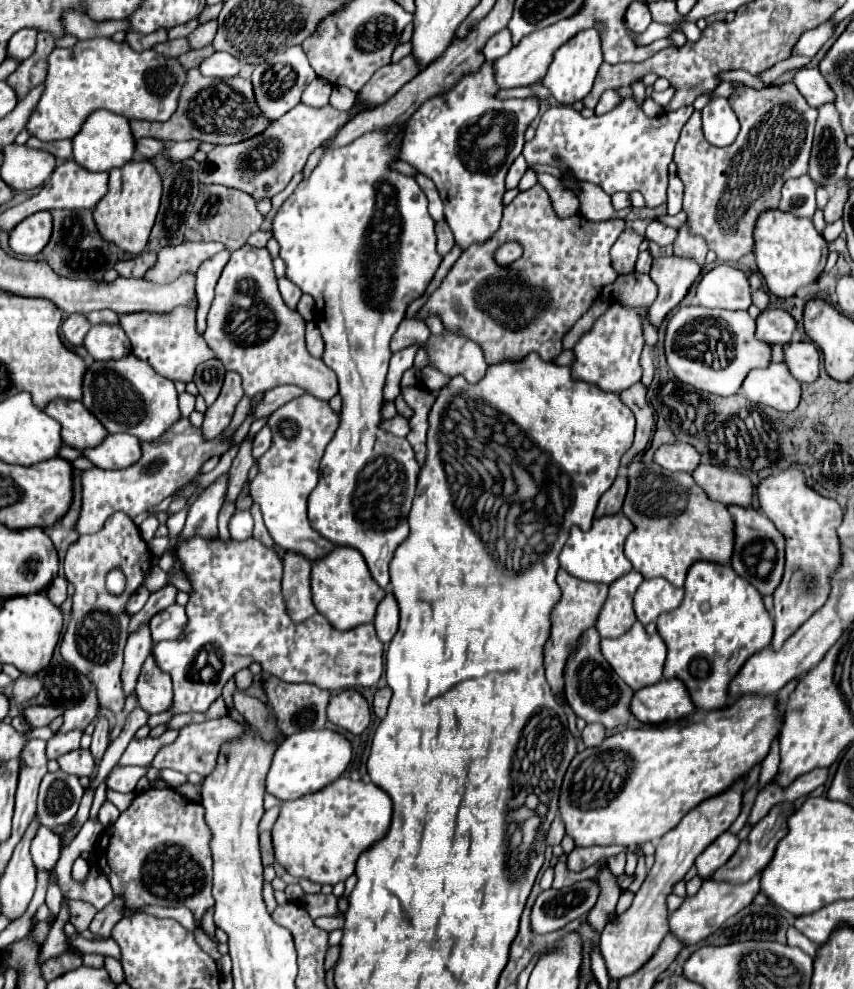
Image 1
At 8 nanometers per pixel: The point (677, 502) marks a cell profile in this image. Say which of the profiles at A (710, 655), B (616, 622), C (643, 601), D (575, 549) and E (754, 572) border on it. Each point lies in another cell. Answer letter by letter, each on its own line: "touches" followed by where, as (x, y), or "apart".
A: touches (705, 560)
B: touches (639, 572)
C: touches (665, 579)
D: touches (626, 538)
E: touches (733, 532)

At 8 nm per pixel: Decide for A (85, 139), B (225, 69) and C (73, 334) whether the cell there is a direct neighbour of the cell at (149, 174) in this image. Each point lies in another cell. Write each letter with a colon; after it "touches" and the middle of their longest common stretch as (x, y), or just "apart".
A: touches (121, 166)
B: apart
C: apart

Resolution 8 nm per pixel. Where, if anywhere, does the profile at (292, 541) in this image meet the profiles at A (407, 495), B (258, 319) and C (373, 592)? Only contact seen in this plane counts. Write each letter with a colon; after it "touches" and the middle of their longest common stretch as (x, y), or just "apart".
A: touches (316, 485)
B: touches (316, 397)
C: touches (324, 556)

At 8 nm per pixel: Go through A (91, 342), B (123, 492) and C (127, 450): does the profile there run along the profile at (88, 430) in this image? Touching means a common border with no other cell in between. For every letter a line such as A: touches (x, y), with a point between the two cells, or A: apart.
A: apart
B: apart
C: touches (96, 445)

